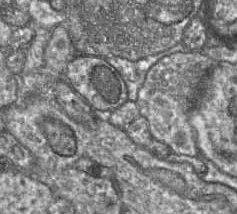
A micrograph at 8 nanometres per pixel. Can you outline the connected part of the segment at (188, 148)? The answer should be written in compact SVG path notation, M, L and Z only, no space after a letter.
M201 51L177 52L165 56L155 63L148 71L145 81L138 91L136 100L140 115L149 123L151 136L170 147L172 152L180 155L199 156L195 131L190 125L189 115L196 105L202 83L217 62Z

